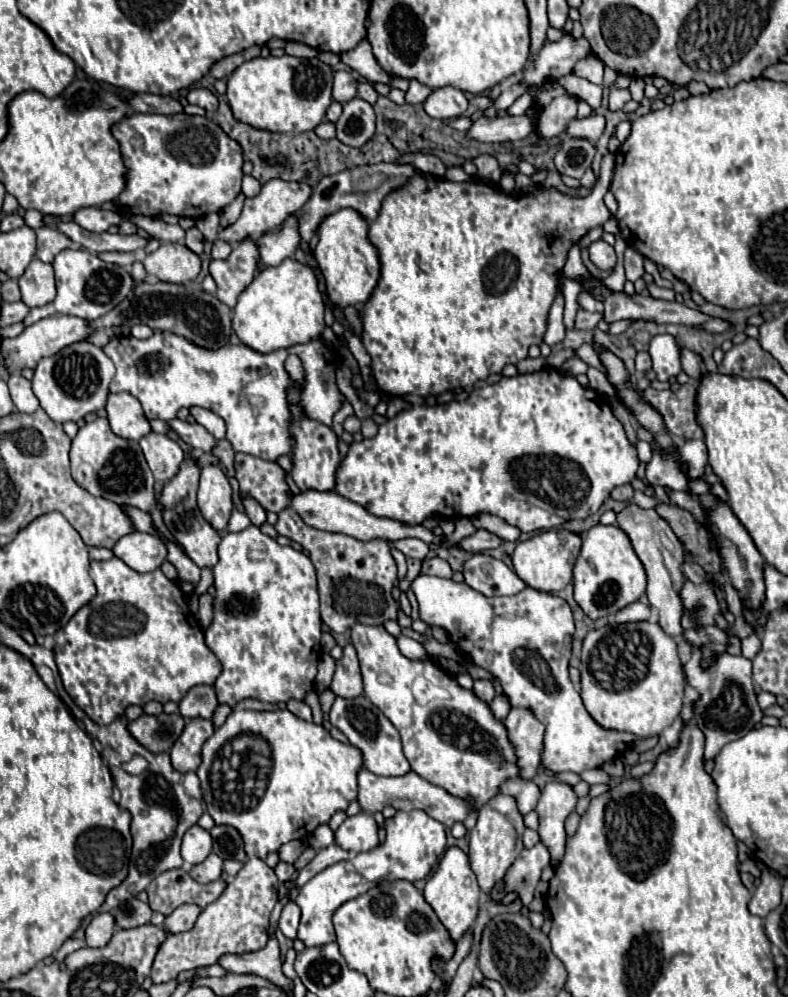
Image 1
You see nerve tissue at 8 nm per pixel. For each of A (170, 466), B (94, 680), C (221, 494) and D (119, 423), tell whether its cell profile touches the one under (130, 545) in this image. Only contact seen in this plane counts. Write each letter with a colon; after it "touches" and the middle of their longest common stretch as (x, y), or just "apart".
A: apart
B: touches (133, 568)
C: apart
D: apart

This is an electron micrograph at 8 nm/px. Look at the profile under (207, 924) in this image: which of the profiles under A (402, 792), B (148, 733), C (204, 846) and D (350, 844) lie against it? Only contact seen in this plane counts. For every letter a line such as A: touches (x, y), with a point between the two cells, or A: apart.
A: apart
B: apart
C: apart
D: apart

